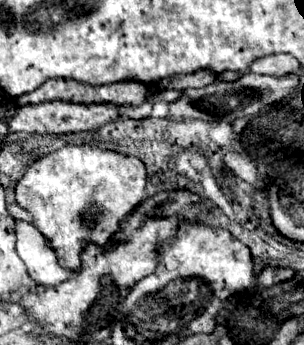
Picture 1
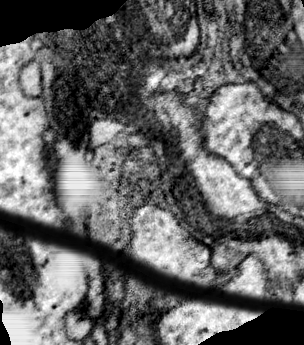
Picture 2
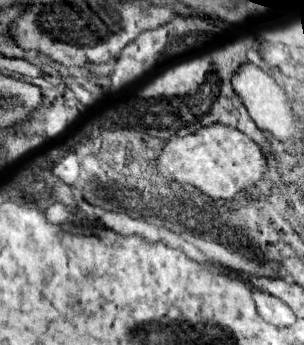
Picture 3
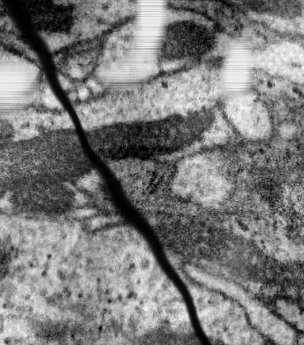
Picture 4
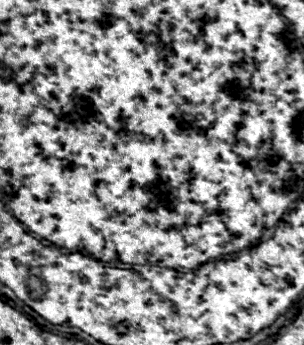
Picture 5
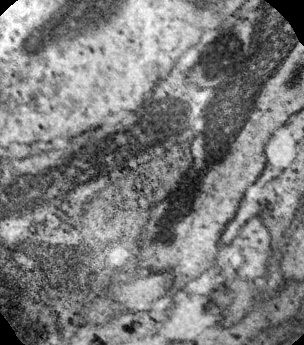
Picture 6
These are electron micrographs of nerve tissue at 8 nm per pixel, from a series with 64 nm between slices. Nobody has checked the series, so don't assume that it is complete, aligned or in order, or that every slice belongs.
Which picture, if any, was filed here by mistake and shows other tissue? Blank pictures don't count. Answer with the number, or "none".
5

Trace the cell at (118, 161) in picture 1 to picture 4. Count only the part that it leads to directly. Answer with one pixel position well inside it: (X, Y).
(207, 180)

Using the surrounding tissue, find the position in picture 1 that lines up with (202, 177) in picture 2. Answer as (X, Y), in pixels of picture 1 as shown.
(164, 229)

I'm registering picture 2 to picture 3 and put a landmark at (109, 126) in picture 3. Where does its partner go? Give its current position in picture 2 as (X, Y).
(157, 153)

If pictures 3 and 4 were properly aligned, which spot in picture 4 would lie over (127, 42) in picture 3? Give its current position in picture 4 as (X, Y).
(107, 27)

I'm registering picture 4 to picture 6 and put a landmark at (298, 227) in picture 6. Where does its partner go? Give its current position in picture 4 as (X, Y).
(77, 38)

